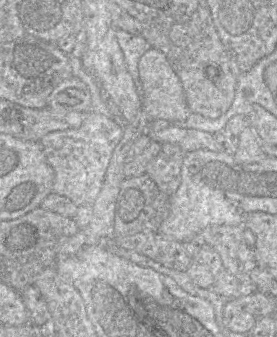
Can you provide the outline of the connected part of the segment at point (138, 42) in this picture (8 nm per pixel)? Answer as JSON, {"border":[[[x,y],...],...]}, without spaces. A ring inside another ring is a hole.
{"border":[[[117,30],[116,38],[124,55],[124,61],[136,87],[137,94],[142,101],[143,88],[139,77],[138,64],[152,47],[141,35],[132,35],[123,30]]]}

